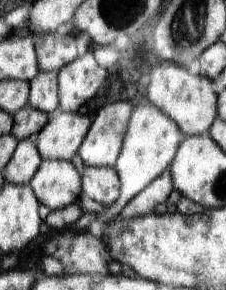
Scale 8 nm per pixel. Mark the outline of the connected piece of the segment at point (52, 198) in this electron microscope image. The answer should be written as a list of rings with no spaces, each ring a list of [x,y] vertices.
[[[44,160],[40,172],[34,177],[31,185],[42,205],[48,206],[51,210],[68,208],[85,196],[84,177],[69,160]]]

